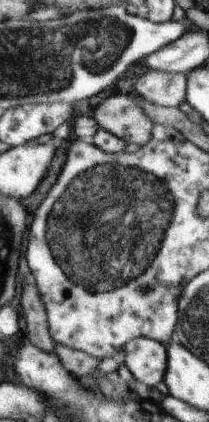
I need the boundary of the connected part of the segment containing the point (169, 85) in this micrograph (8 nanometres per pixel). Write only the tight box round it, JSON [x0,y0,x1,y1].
[135,70,187,108]

